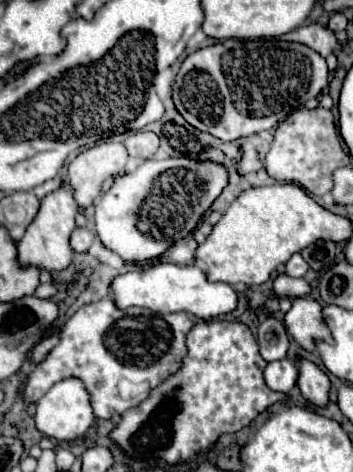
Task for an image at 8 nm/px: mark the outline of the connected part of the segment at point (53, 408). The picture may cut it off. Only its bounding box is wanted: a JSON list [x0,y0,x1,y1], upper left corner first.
[35,378,95,442]

